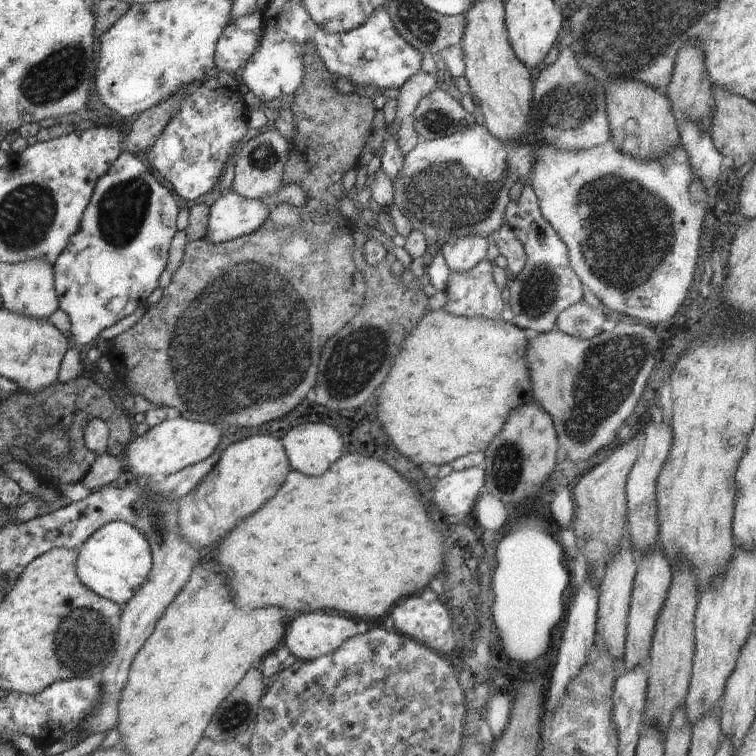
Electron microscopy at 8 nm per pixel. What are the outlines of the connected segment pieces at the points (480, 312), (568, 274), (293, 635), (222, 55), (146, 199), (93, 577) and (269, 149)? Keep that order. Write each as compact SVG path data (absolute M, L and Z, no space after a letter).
M486 259L466 272L450 271L445 292L448 301L443 309L447 313L495 321L501 318L504 301L492 277L492 264Z
M524 185L518 201L509 201L505 222L525 248L527 259L520 275L510 278L512 323L530 334L544 334L556 328L559 314L570 305L584 301L584 286L570 266L569 250L552 225L542 216L539 200L530 185Z
M324 612L301 613L298 618L294 618L286 624L283 642L288 650L296 658L311 661L315 658L333 653L340 645L349 638L358 634L356 623L344 616L334 616L334 614L324 614Z
M262 10L228 23L216 43L216 69L237 76L256 52L263 25Z
M122 150L121 155L112 163L112 166L105 172L98 180L93 192L93 198L90 199L86 210L83 212L79 227L77 231L70 237L68 246L60 253L60 256L53 264L54 282L56 298L59 302L59 308L68 314L71 329L72 338L76 344L80 344L84 349L91 346L96 342L98 334L104 330L104 328L110 328L112 324L116 324L116 321L130 316L136 308L148 307L146 298L158 288L158 279L160 274L164 272L166 268L166 262L168 260L168 249L170 248L170 242L176 234L176 217L180 212L180 207L176 204L174 196L166 187L160 183L154 175L148 170L148 168L142 163L138 156L134 156L132 153L128 153L127 150Z
M112 521L101 526L83 545L74 550L77 552L75 565L81 583L121 607L146 582L153 567L149 542L136 527L124 521Z
M267 131L254 134L252 138L240 145L230 165L226 181L231 182L232 188L238 194L249 199L260 199L264 195L277 192L282 186L282 174L285 162L288 158L289 142L278 131Z

